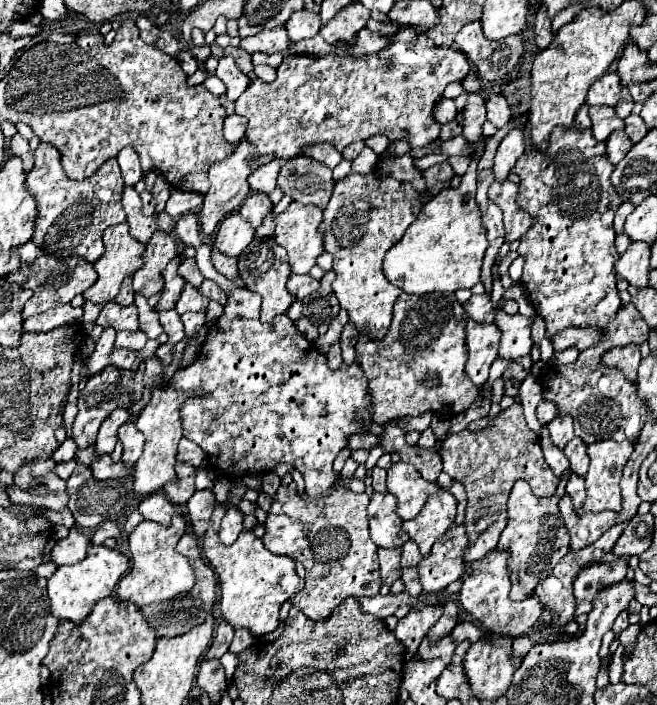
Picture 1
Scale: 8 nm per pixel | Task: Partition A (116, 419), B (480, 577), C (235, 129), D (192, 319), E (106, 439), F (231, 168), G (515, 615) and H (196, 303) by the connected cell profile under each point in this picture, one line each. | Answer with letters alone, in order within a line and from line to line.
A E
B G
C
D
F
H

